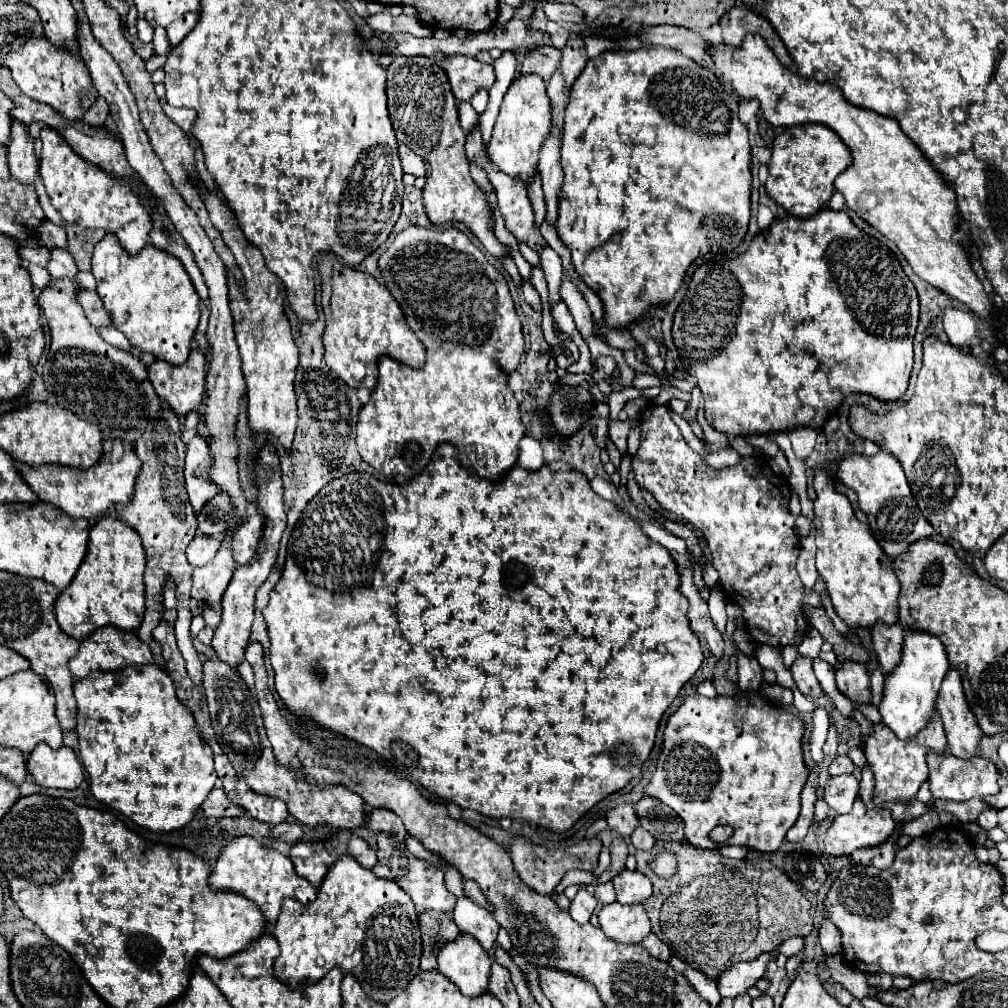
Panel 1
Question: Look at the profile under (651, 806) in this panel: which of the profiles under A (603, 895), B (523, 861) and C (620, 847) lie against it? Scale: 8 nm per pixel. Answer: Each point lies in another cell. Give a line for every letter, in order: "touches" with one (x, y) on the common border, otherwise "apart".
A: apart
B: apart
C: apart

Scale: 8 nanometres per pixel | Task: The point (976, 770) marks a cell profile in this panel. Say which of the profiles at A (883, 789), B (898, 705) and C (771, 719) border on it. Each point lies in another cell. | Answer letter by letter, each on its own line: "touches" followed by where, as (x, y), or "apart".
A: touches (927, 763)
B: apart
C: apart

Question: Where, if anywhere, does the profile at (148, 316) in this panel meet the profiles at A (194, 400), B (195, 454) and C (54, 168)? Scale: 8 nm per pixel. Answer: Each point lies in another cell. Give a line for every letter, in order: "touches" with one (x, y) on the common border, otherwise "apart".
A: touches (176, 365)
B: apart
C: touches (123, 247)

